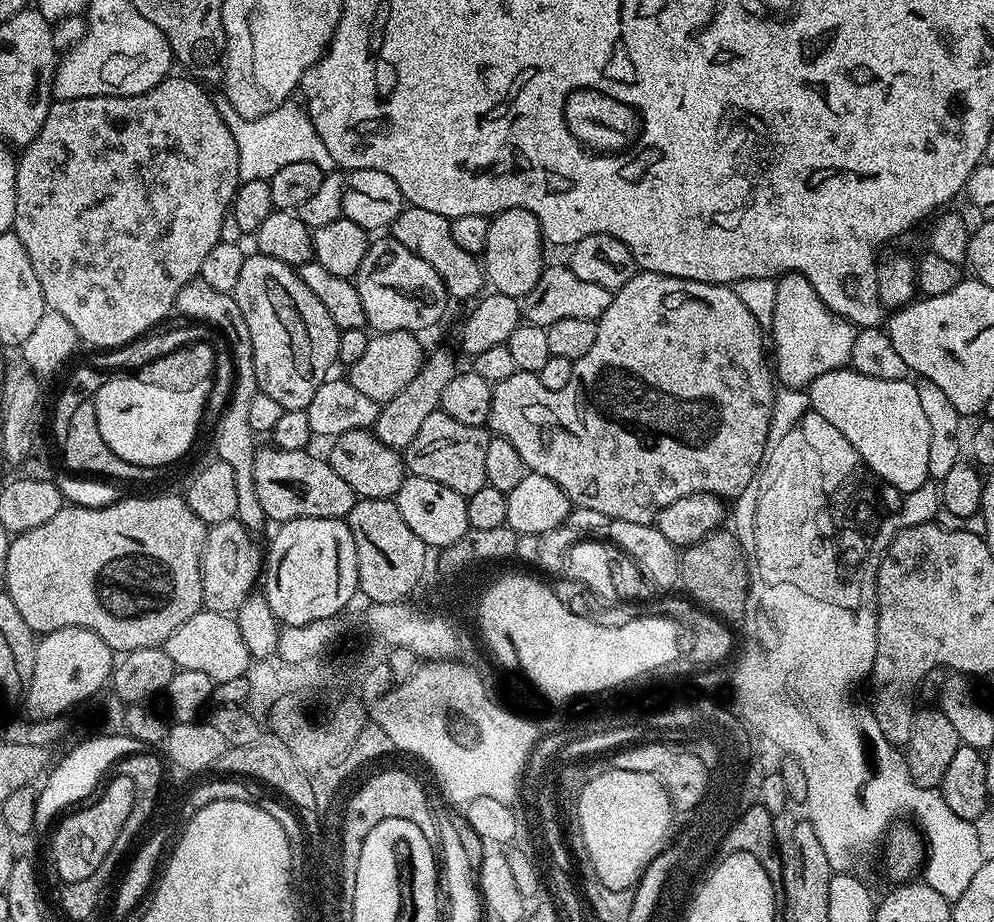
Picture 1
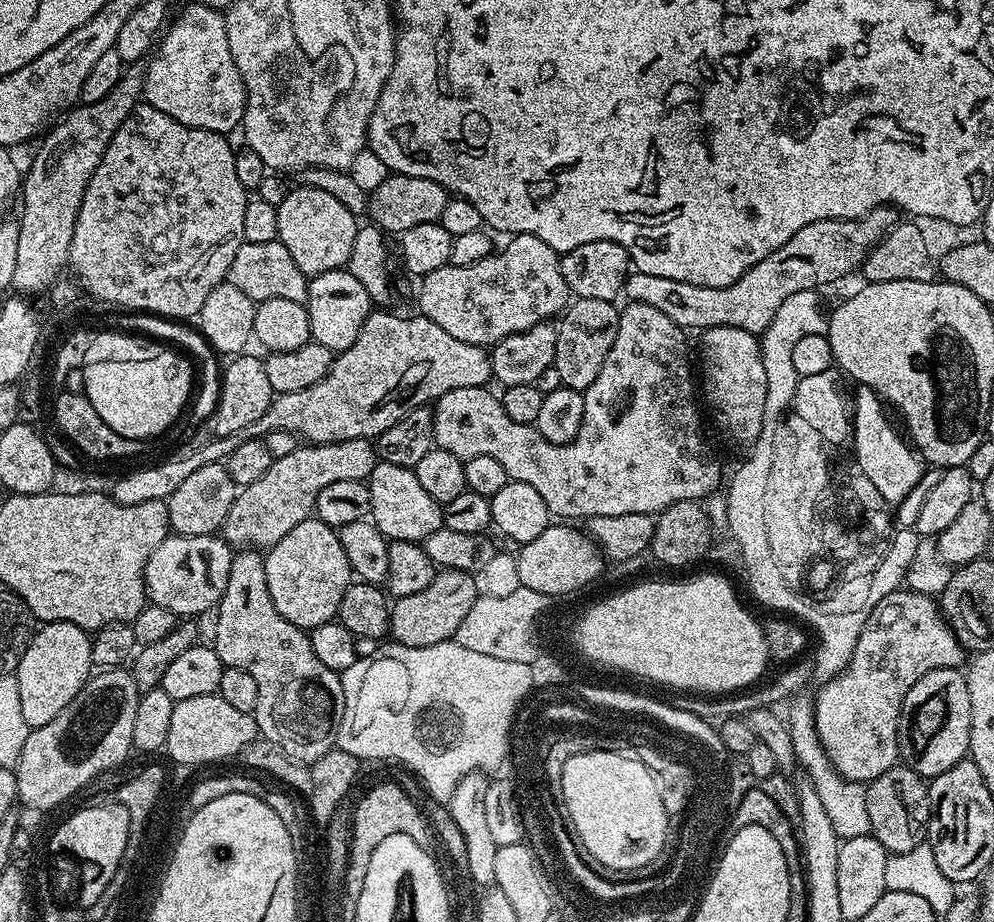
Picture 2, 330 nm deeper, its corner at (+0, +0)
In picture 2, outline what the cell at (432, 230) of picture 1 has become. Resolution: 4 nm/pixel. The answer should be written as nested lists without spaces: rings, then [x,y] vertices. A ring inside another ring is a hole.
[[[515,234],[512,240],[504,249],[493,251],[491,256],[482,258],[482,262],[474,262],[474,266],[454,266],[447,264],[442,266],[442,270],[434,270],[430,274],[426,274],[420,281],[420,308],[419,315],[425,316],[430,322],[434,322],[434,326],[442,326],[442,330],[446,330],[446,334],[458,338],[458,342],[466,342],[467,344],[478,344],[481,346],[491,346],[502,338],[506,338],[510,334],[518,334],[522,330],[530,330],[530,326],[535,324],[543,324],[551,321],[553,318],[559,317],[564,309],[570,303],[570,293],[566,286],[566,278],[562,278],[562,266],[560,265],[561,253],[555,252],[550,246],[546,246],[546,242],[542,242],[542,238],[534,238],[534,234]]]

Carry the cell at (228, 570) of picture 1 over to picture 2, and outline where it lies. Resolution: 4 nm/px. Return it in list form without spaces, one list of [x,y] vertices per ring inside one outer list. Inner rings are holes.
[[[170,534],[150,554],[144,571],[144,585],[151,603],[170,610],[178,618],[196,618],[203,612],[211,613],[219,605],[222,594],[226,590],[226,578],[230,578],[230,566],[234,552],[227,540],[219,535],[211,536],[178,536]]]

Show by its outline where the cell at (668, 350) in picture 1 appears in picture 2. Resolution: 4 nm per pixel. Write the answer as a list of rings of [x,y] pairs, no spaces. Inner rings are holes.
[[[625,303],[620,308],[620,321],[618,322],[618,335],[614,338],[614,346],[610,346],[610,354],[606,354],[606,362],[602,362],[602,370],[598,370],[598,378],[590,382],[590,386],[584,393],[584,413],[582,414],[582,426],[578,434],[568,444],[555,444],[546,442],[542,434],[531,424],[514,422],[502,410],[499,395],[488,393],[487,387],[459,388],[442,394],[434,401],[432,417],[434,418],[434,444],[442,450],[450,450],[454,458],[466,461],[478,454],[486,454],[506,470],[509,480],[526,482],[526,486],[534,486],[538,494],[542,494],[542,502],[546,502],[549,513],[556,518],[567,518],[572,522],[580,522],[590,516],[605,516],[606,514],[659,514],[666,511],[674,502],[686,502],[687,500],[703,501],[713,495],[720,484],[720,464],[712,457],[708,444],[704,441],[704,432],[700,429],[700,412],[696,409],[696,396],[692,393],[692,368],[688,365],[688,344],[684,341],[685,333],[662,310],[654,310],[654,306],[645,304]]]

